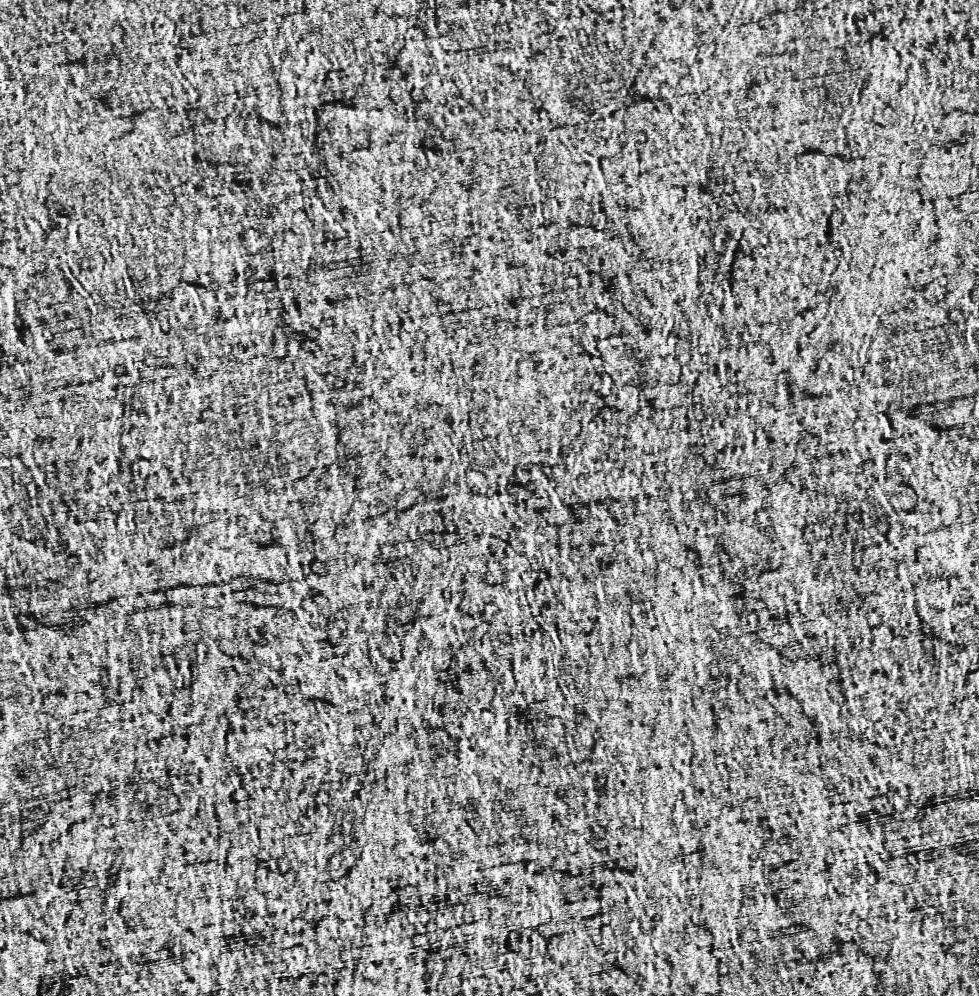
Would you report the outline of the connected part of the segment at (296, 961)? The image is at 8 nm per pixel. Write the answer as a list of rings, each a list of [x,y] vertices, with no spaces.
[[[290,947],[290,949],[284,949],[282,951],[282,963],[284,963],[284,969],[286,969],[286,975],[292,977],[292,979],[298,979],[304,969],[306,969],[306,963],[308,963],[308,951],[306,947]]]

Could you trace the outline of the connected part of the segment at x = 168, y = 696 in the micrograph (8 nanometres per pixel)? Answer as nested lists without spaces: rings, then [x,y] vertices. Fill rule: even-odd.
[[[156,669],[154,673],[144,677],[142,699],[158,715],[164,715],[168,711],[176,695],[178,695],[176,681],[170,677],[170,673],[166,673],[166,669]]]

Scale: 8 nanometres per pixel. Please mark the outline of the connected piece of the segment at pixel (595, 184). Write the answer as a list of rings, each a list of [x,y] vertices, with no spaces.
[[[556,127],[548,133],[542,145],[542,165],[546,183],[550,185],[558,207],[570,223],[590,223],[602,209],[600,191],[600,155],[596,141],[590,133],[576,127]]]

